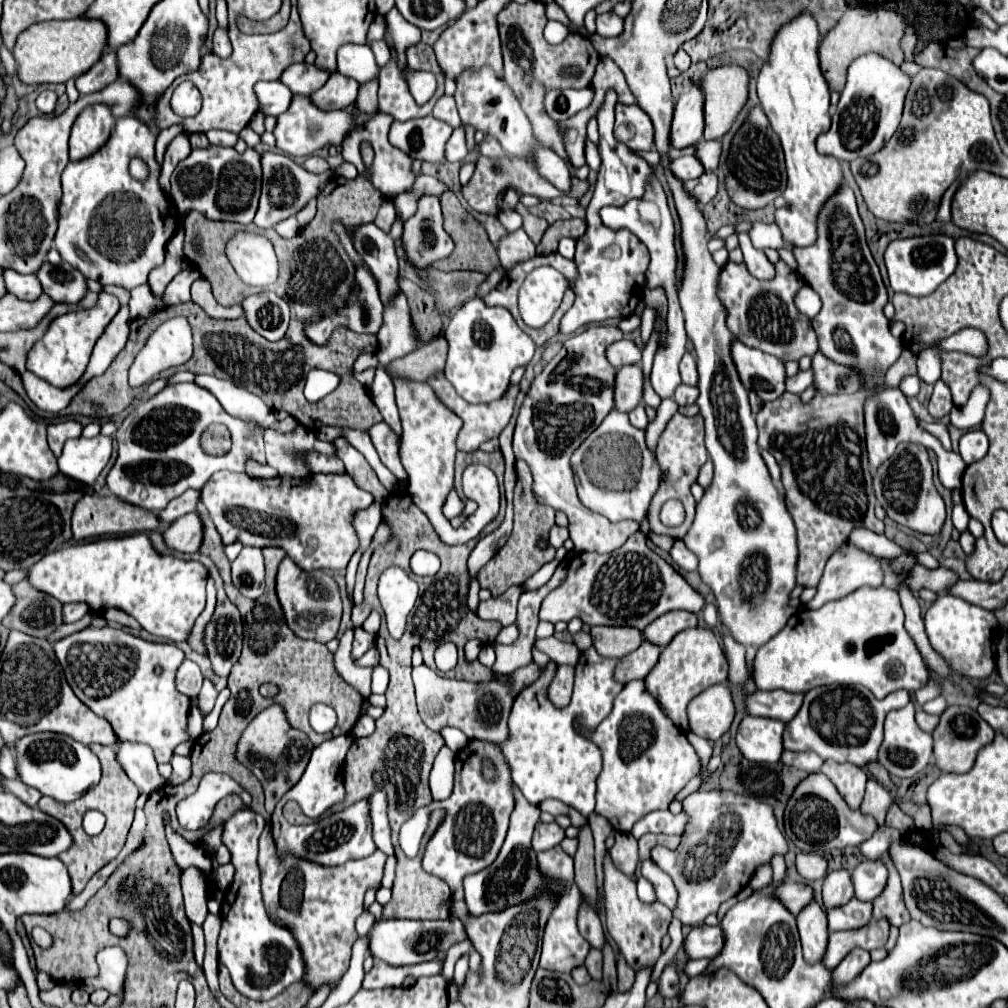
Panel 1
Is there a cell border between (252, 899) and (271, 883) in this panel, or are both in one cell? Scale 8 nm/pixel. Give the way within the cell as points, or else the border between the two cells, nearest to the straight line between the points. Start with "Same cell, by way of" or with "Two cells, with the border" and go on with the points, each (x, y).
Two cells, with the border (264, 830), (259, 839), (259, 854), (257, 857), (261, 874), (263, 901), (269, 917), (278, 924), (289, 928), (294, 936)

